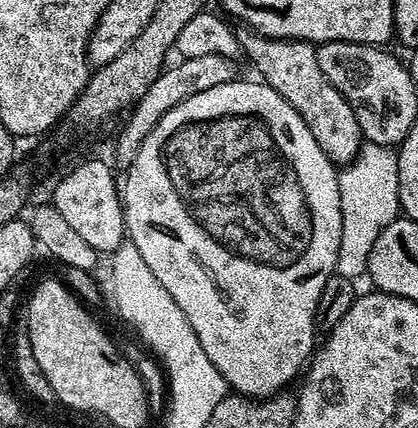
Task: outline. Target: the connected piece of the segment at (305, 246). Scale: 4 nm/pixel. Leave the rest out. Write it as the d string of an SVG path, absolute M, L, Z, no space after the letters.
M236 79L221 83L177 103L177 107L173 107L173 111L164 115L157 127L145 135L145 143L141 143L137 159L126 166L127 178L121 181L121 200L126 236L137 247L137 251L141 251L149 271L157 275L161 287L173 295L173 303L185 311L185 319L189 319L189 327L193 327L197 339L201 339L201 347L205 355L209 355L209 363L221 371L228 386L236 394L266 399L286 390L287 384L295 376L300 376L316 348L317 303L325 283L335 273L337 251L341 247L341 195L337 166L327 158L325 151L321 151L321 147L317 147L317 139L313 139L301 115L297 115L297 111L293 111L293 107L289 107L289 103L285 103L277 91L263 84L262 80L254 80Z

